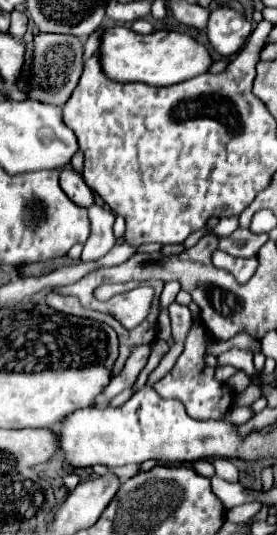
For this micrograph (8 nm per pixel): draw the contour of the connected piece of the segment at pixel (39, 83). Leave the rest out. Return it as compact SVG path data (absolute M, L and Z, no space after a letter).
M37 33L33 37L33 63L29 69L27 99L49 105L65 105L79 83L83 71L83 41L73 35Z

